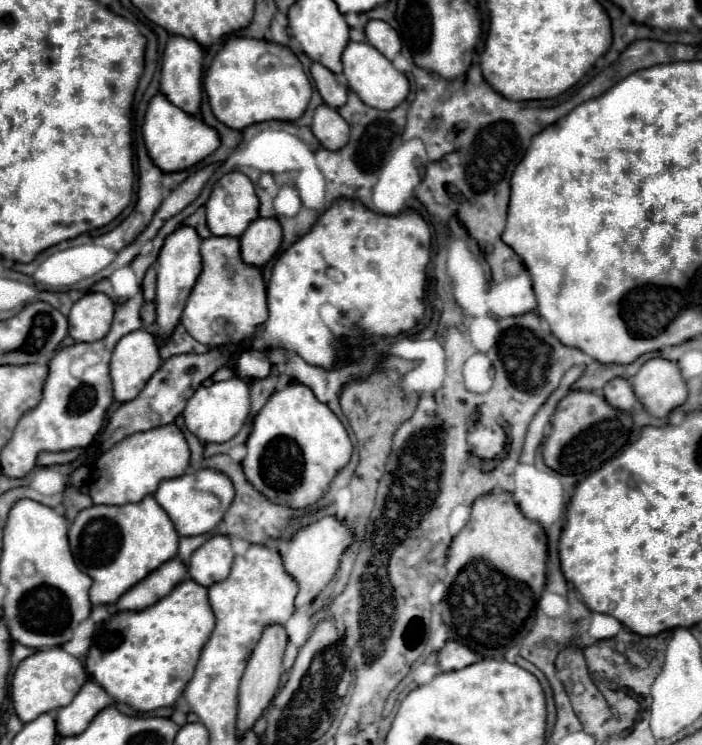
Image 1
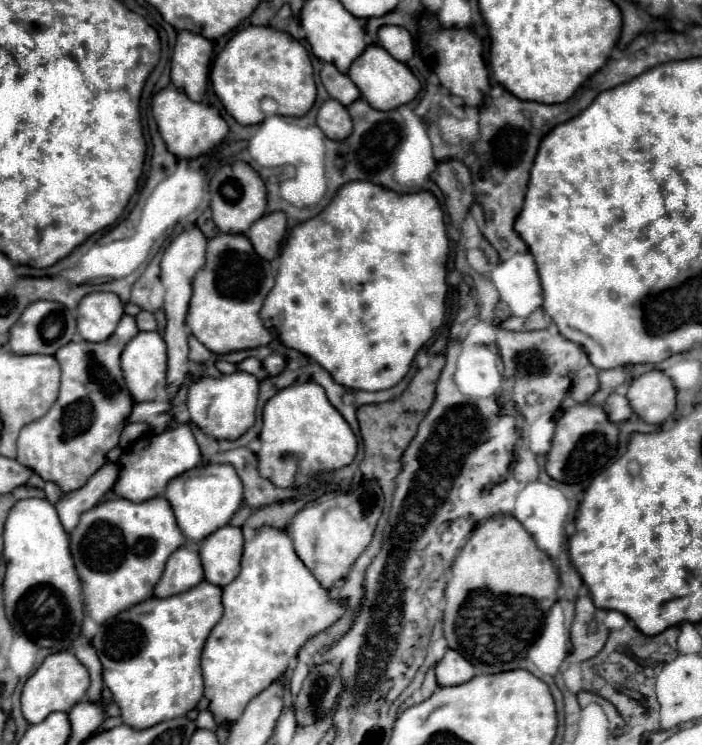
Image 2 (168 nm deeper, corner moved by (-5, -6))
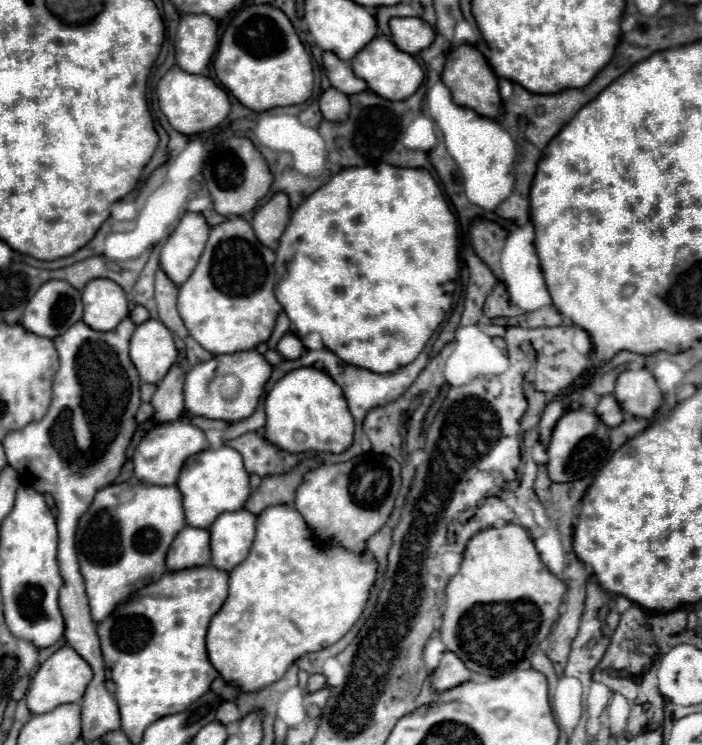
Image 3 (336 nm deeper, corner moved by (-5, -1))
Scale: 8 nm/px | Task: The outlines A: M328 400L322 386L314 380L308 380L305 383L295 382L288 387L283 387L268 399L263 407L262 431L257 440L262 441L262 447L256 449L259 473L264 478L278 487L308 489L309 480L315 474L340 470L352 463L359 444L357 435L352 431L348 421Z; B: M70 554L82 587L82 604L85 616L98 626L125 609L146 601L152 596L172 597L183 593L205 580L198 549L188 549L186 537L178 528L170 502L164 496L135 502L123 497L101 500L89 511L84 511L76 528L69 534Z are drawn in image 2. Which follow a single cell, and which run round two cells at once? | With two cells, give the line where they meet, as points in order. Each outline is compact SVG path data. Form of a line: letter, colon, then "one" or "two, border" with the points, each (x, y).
A: one
B: two, border (187, 545), (183, 544), (179, 547), (165, 562), (161, 575), (153, 588), (153, 595)

